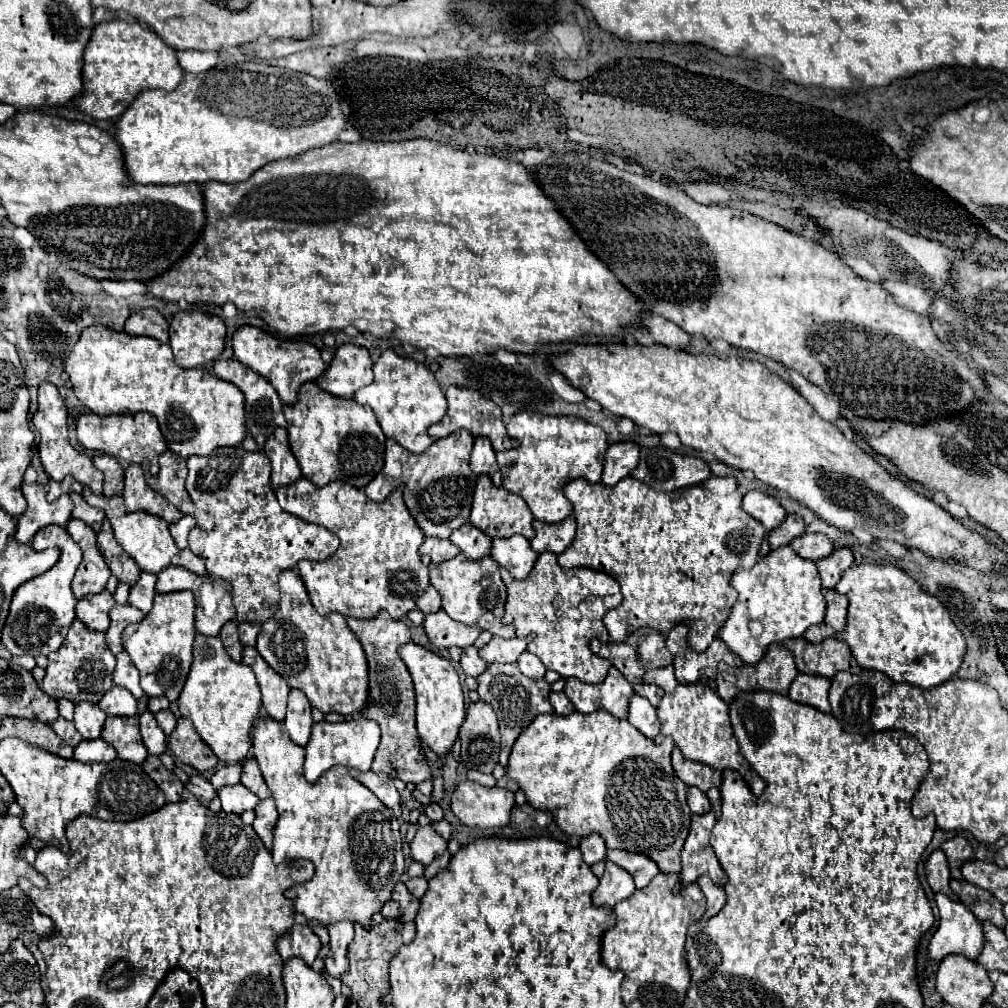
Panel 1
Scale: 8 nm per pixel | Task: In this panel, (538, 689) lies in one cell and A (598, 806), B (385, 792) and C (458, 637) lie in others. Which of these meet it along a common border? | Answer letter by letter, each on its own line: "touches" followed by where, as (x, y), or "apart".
A: touches (523, 731)
B: apart
C: apart

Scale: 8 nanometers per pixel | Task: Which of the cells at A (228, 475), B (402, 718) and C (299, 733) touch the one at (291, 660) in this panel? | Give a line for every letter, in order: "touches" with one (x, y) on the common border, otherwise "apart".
A: touches (279, 594)
B: touches (365, 658)
C: touches (304, 695)

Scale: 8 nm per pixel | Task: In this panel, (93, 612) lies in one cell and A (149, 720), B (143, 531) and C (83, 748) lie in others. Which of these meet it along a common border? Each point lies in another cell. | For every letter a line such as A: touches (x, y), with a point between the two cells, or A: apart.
A: apart
B: apart
C: apart

